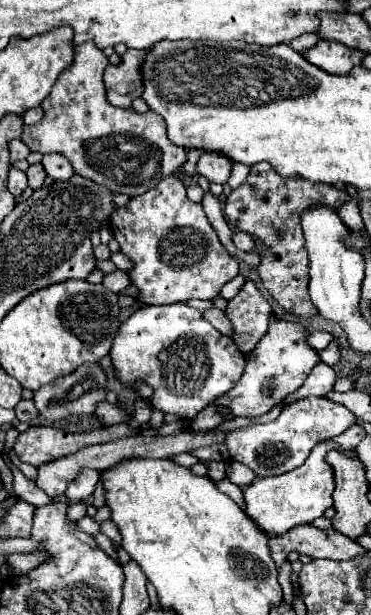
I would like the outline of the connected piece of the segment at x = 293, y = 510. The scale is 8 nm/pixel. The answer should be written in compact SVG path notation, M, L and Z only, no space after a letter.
M320 441L300 467L280 477L254 479L250 487L242 489L248 517L252 517L262 531L272 535L282 535L296 525L310 523L312 519L322 517L322 513L328 507L332 507L330 497L334 493L334 471L332 465L326 461L326 453L332 449L342 449L342 447L334 445L332 441Z

